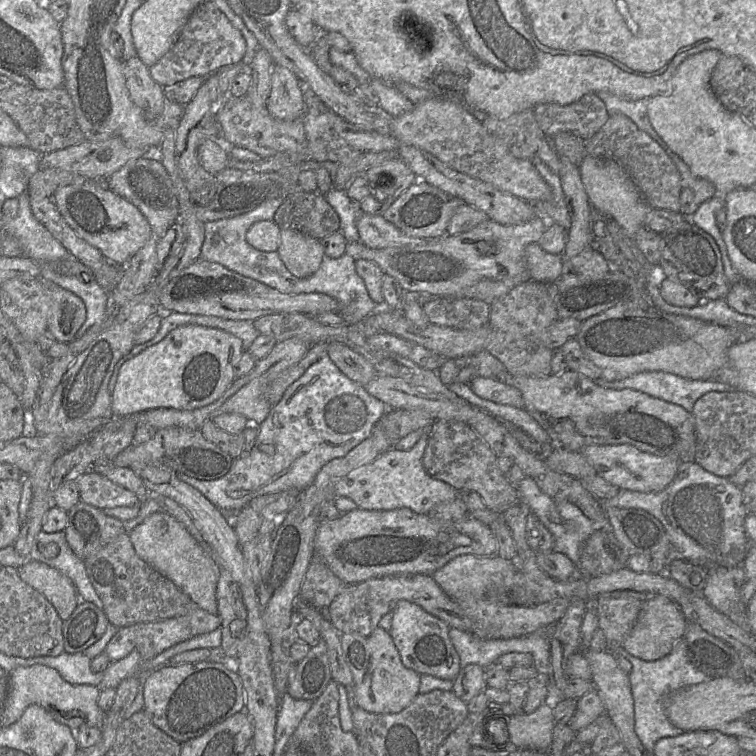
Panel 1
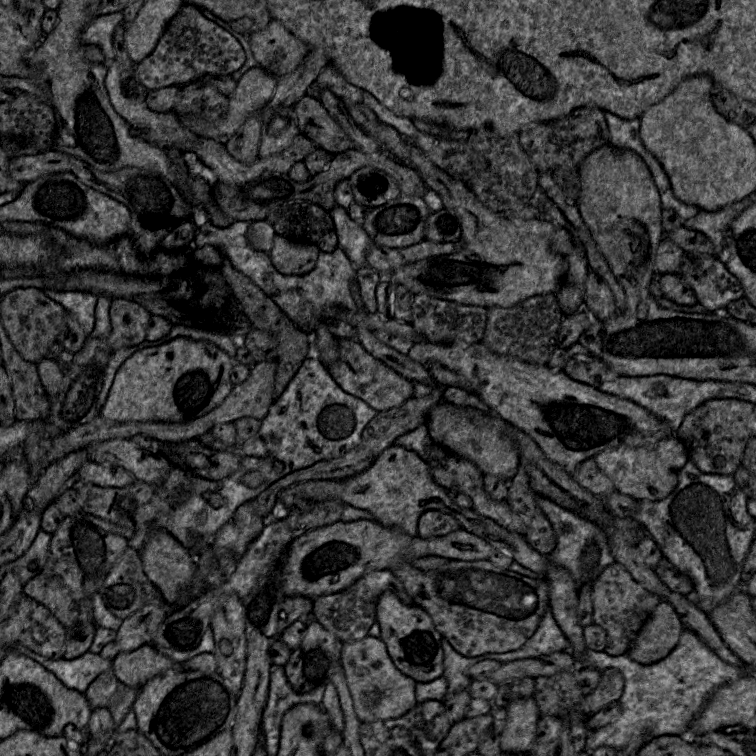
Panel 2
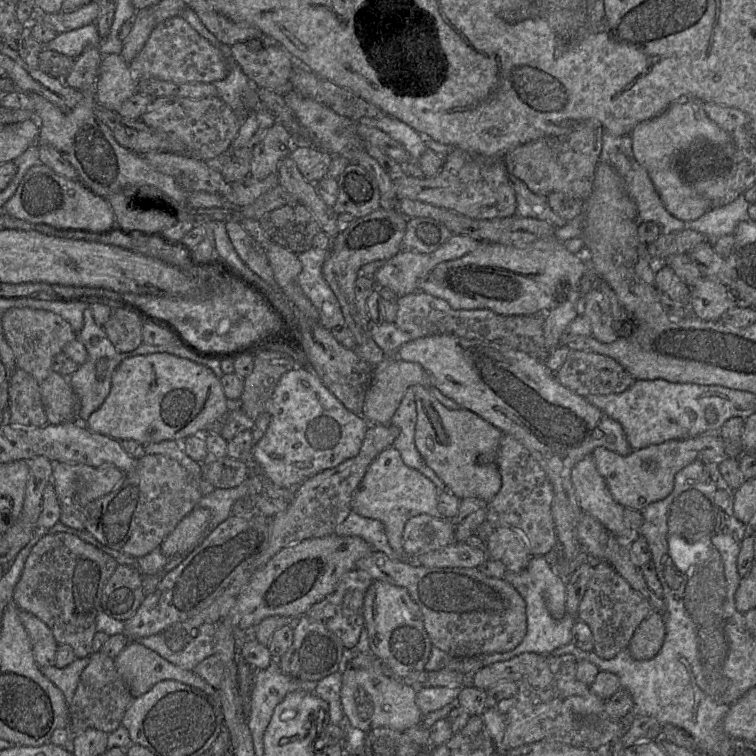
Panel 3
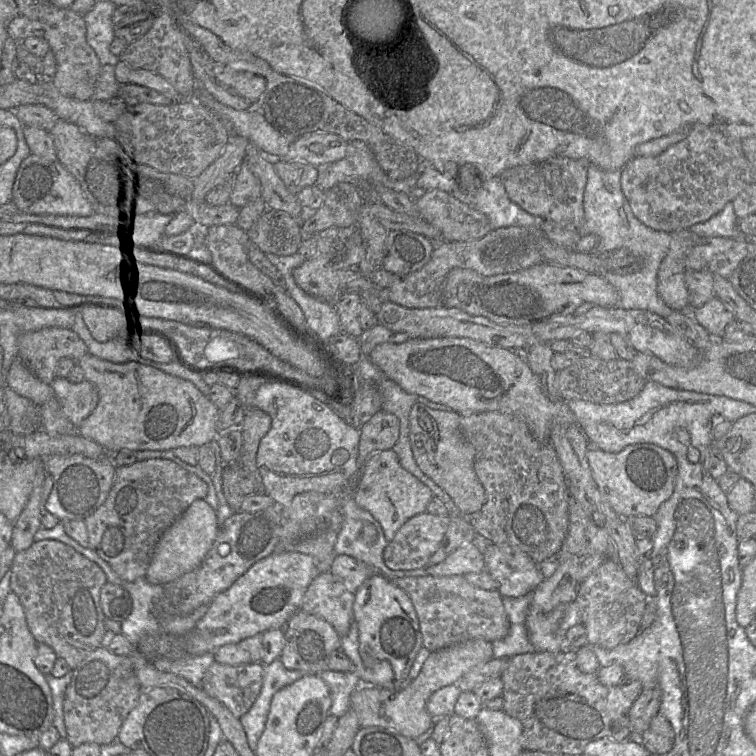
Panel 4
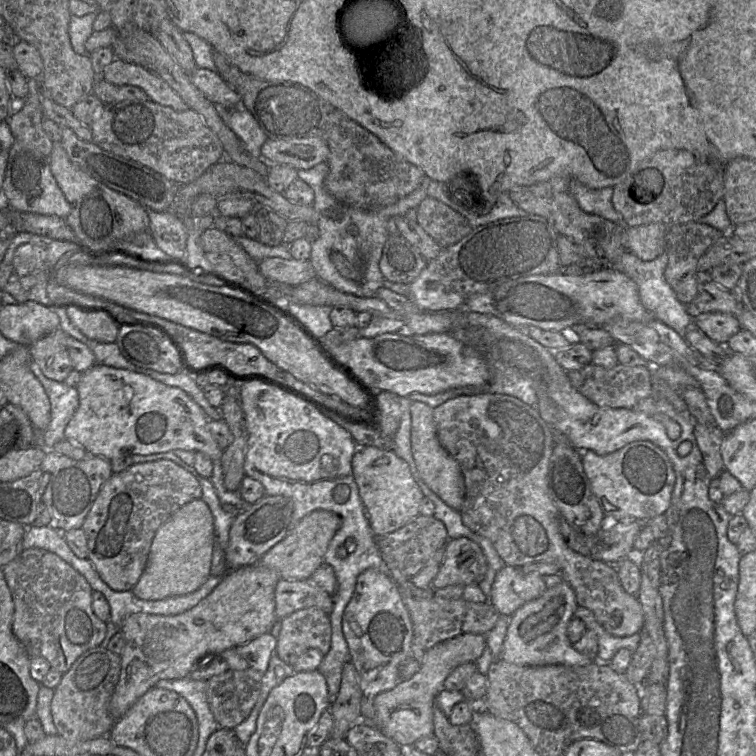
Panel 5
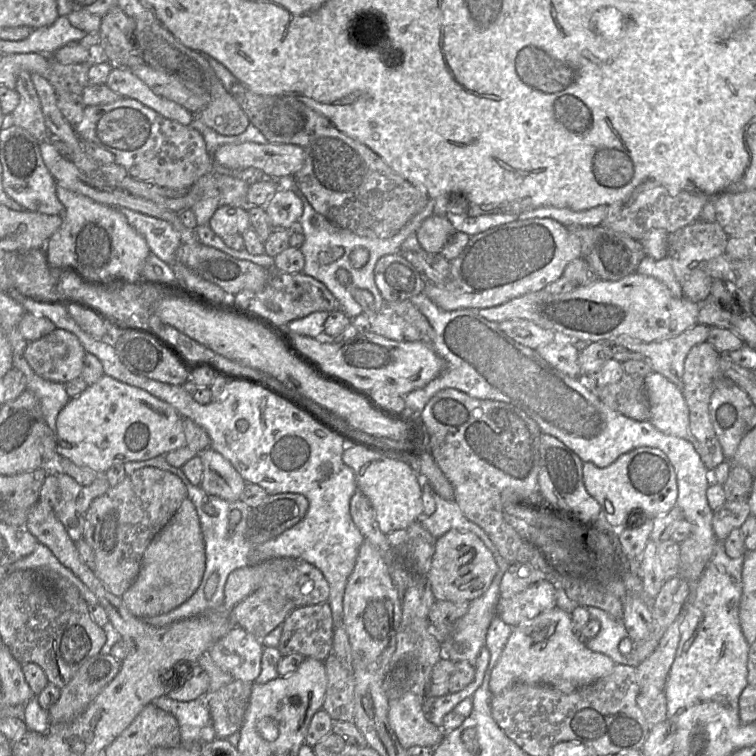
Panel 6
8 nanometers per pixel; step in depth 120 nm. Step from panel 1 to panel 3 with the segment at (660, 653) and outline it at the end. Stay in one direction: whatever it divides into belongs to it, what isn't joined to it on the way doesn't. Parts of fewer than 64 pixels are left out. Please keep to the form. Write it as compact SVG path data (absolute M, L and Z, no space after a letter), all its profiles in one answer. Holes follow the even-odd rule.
M652 611L635 631L630 644L631 656L639 661L654 658L661 650L666 635L662 612Z

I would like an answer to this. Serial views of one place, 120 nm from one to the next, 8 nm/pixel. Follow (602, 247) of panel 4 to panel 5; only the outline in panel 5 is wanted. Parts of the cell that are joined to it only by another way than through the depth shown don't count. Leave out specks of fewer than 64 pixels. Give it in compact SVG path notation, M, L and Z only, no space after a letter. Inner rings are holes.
M573 178L570 184L570 192L581 210L601 216L614 223L623 224L621 215L612 204L613 191L613 187L590 189ZM666 249L657 258L650 261L642 260L630 251L626 251L611 267L623 272L637 284L642 305L652 313L655 319L662 321L684 336L686 329L694 322L694 318L688 313L687 305L678 300L674 290L665 280L664 272L667 263Z

